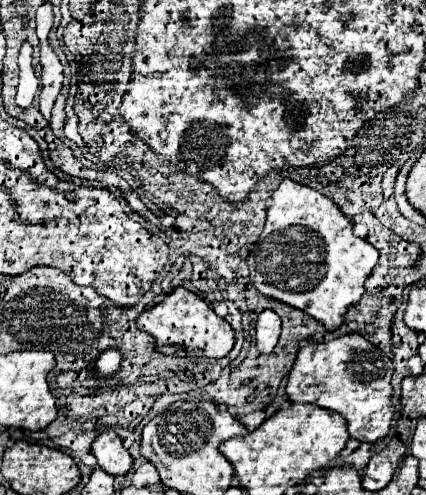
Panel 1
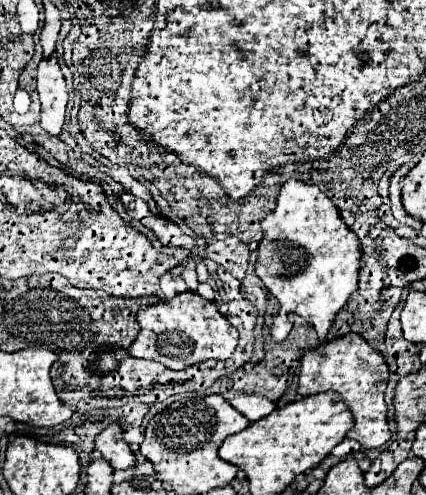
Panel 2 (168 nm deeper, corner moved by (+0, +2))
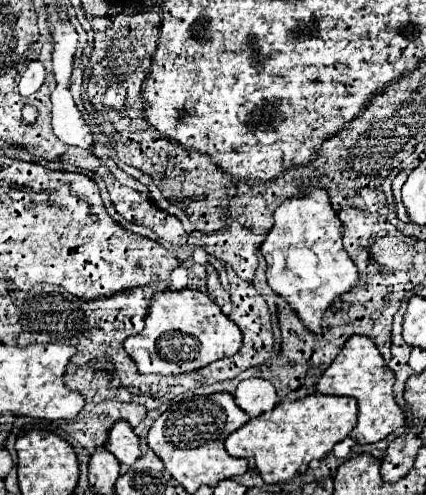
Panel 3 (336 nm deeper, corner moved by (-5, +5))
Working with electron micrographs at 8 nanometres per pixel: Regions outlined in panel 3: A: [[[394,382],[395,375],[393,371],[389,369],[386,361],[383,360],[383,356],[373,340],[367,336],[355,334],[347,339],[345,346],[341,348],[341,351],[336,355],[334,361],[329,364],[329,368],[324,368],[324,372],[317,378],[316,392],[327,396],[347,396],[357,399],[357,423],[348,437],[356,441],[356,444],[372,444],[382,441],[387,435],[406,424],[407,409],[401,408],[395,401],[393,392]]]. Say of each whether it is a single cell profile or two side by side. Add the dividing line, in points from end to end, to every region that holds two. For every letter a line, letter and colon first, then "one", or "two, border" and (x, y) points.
A: one

